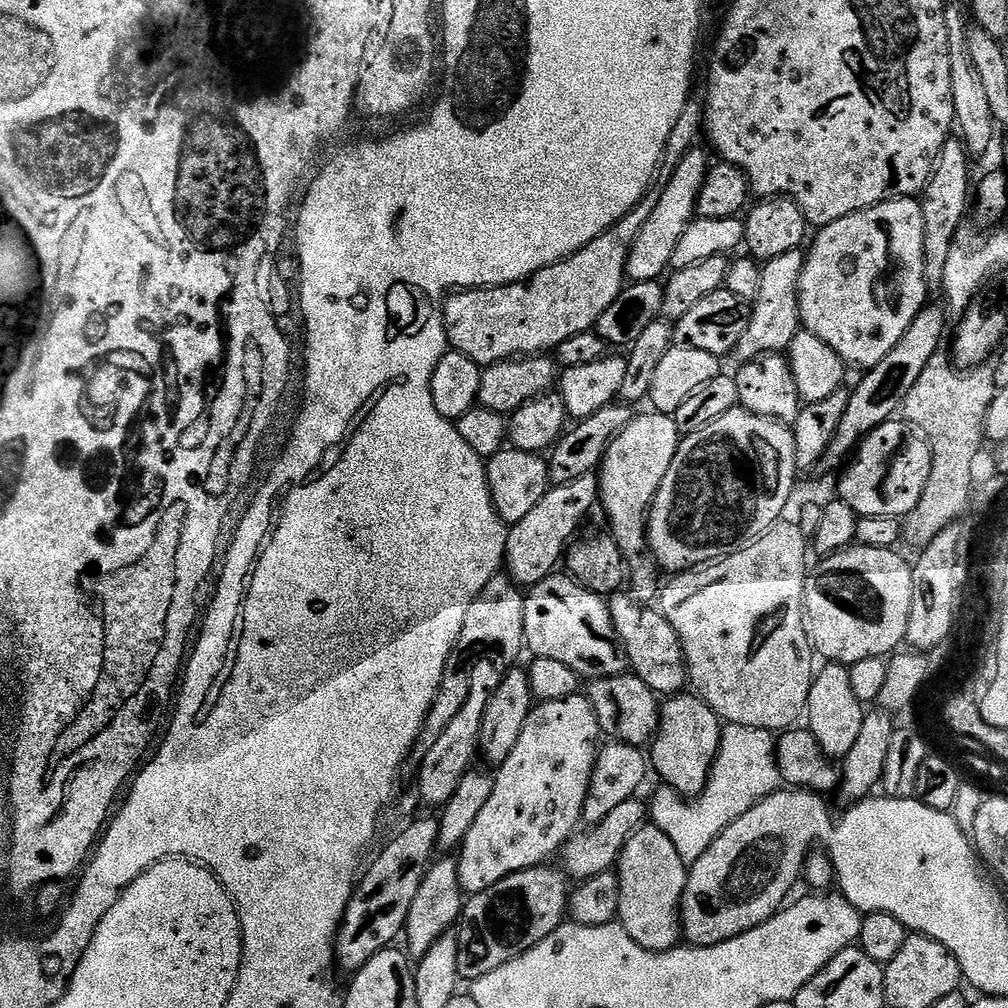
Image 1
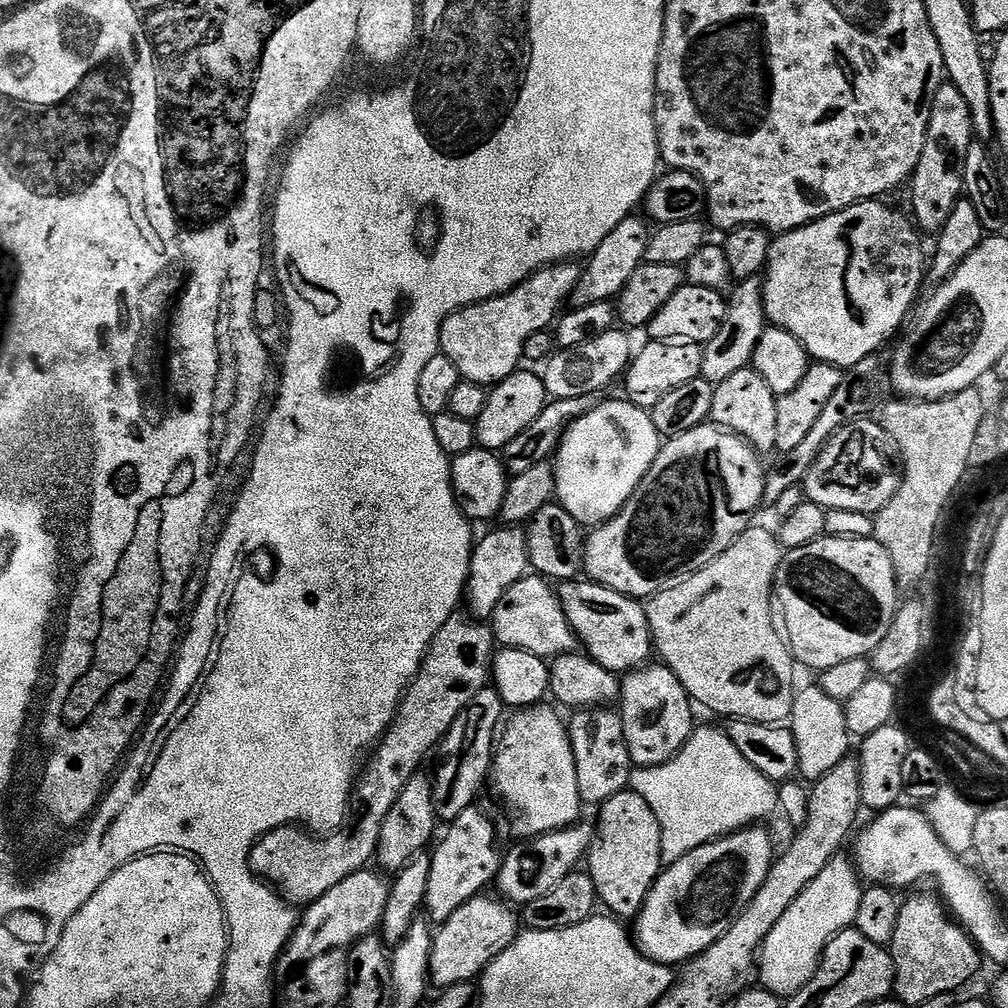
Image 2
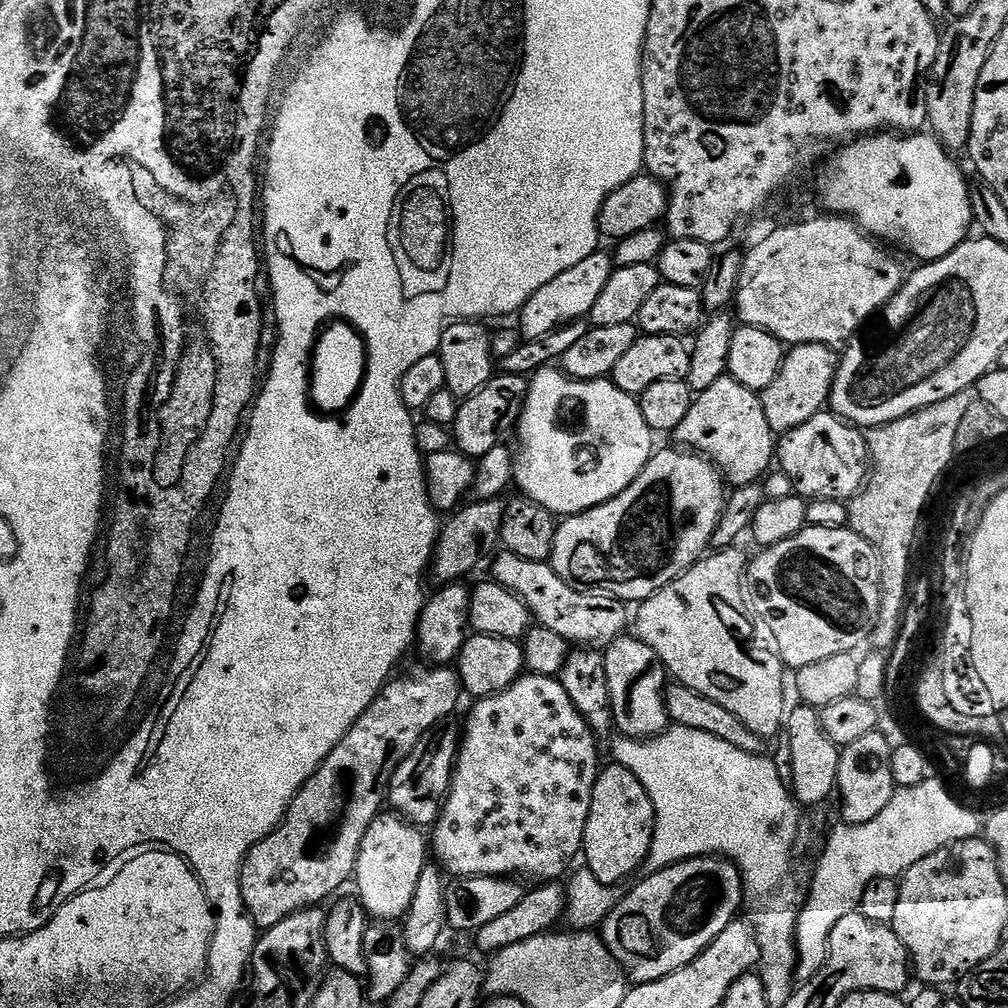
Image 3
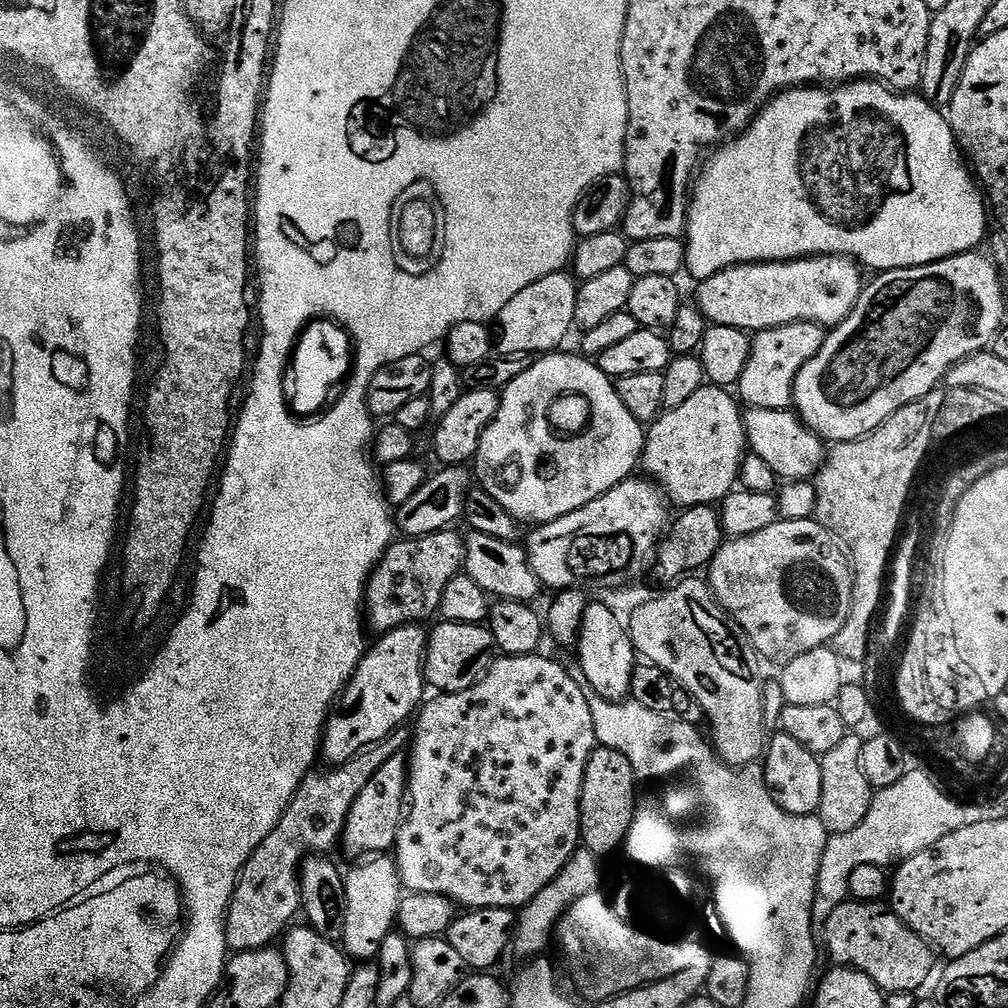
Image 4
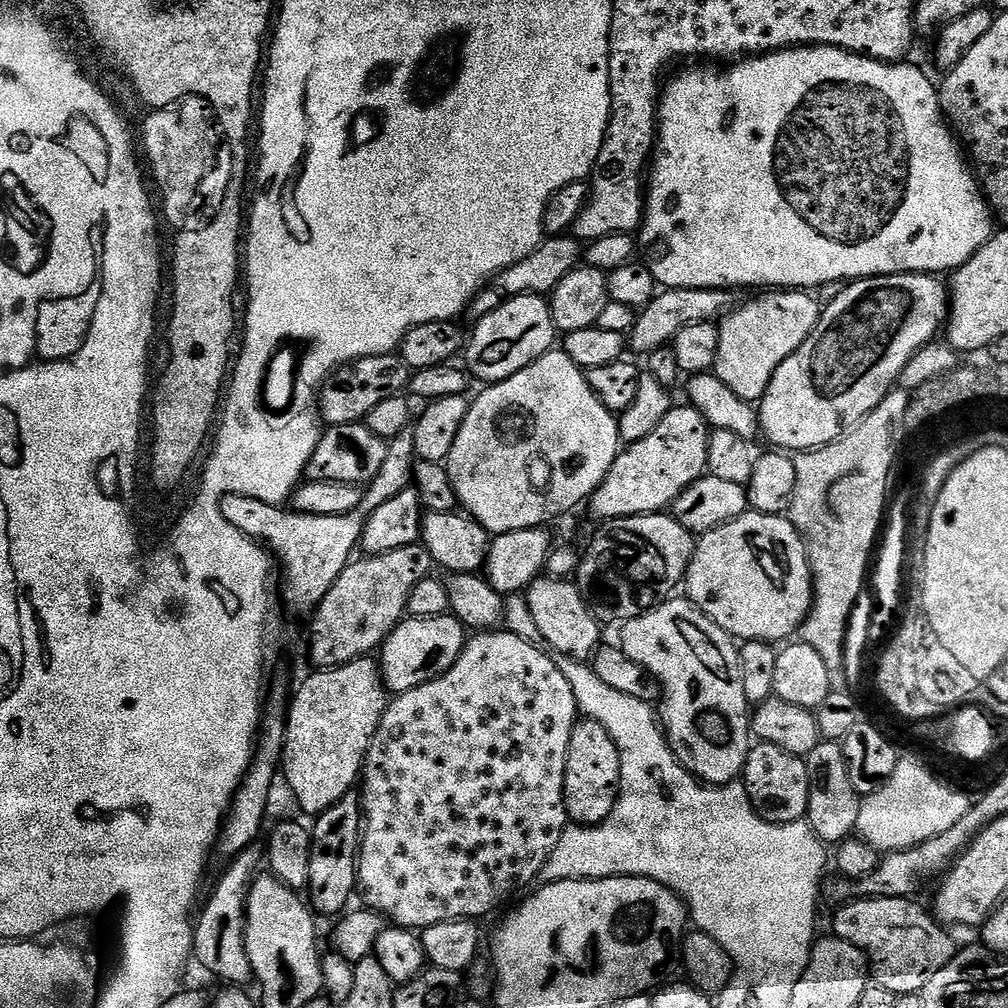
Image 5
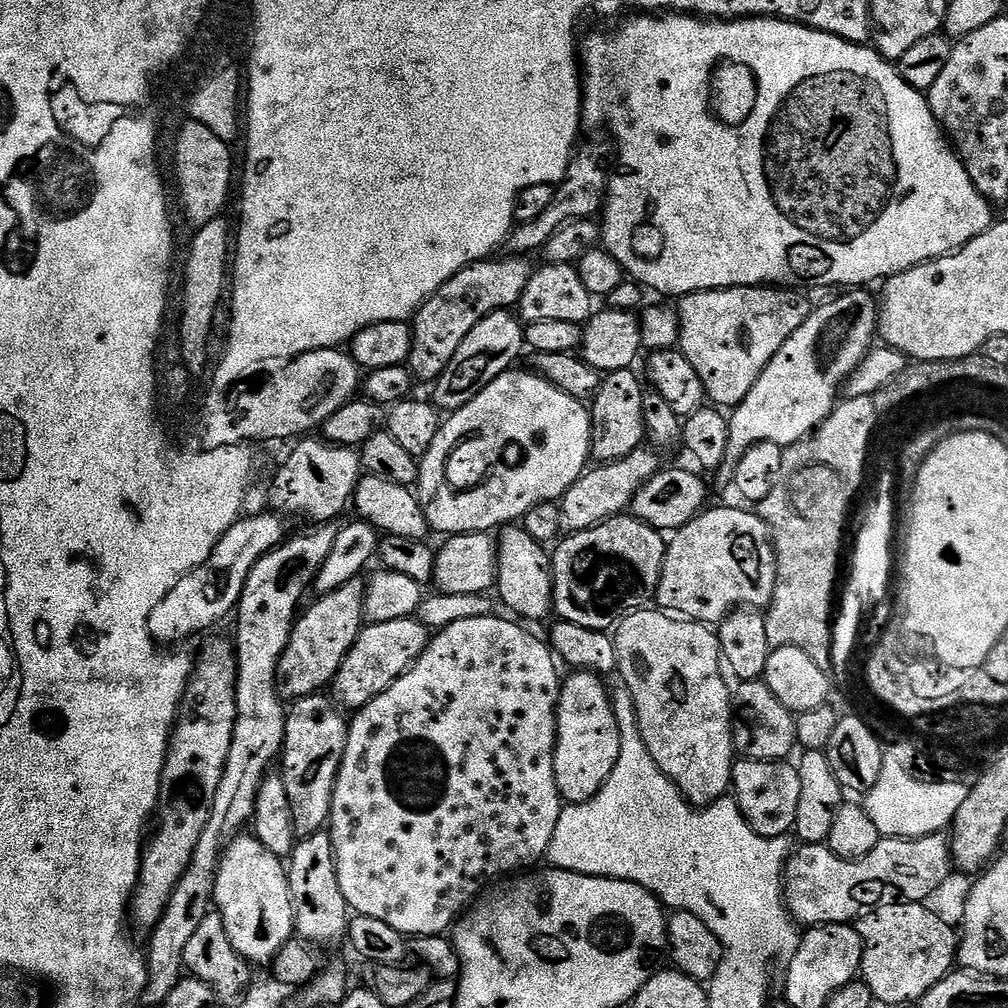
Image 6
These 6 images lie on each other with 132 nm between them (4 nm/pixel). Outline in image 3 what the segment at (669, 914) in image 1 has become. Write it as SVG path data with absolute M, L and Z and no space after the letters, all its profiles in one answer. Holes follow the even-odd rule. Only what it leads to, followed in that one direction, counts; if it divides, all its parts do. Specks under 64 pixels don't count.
M608 762L601 767L596 774L594 782L594 794L590 802L590 818L586 818L586 834L584 835L584 847L582 860L585 860L587 871L598 878L598 882L623 885L627 876L638 873L644 867L644 861L650 854L650 842L654 838L654 826L656 815L654 814L654 802L650 802L650 794L646 794L646 786L643 780L639 780L629 768L615 762Z

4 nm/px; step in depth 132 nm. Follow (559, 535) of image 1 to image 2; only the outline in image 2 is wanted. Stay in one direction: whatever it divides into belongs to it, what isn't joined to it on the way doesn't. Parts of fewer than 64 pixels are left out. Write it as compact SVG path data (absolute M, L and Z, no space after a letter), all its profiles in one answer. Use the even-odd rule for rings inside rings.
M499 526L484 537L479 537L472 552L472 572L468 575L466 604L472 607L471 615L484 622L492 615L492 611L506 598L506 590L514 586L524 576L529 575L528 538L525 529L520 526Z

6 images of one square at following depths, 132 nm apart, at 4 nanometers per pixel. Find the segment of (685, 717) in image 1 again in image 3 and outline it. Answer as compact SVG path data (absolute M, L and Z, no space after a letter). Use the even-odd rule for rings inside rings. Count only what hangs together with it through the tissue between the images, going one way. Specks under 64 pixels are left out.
M632 634L619 636L602 653L615 731L629 740L647 740L650 736L659 736L669 727L670 721L664 705L666 669L658 654L654 654L646 642Z

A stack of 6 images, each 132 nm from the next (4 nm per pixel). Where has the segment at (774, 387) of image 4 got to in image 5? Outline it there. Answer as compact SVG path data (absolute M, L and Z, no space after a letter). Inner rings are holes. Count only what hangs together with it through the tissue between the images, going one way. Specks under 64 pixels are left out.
M768 290L749 304L733 307L719 321L718 354L714 374L738 398L749 402L764 399L774 372L818 326L822 305L815 295L804 290Z

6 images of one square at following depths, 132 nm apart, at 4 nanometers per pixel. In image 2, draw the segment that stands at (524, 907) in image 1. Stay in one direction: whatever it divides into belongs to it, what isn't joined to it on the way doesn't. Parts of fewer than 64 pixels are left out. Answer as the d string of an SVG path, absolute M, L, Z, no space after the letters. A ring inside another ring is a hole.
M488 895L474 897L439 925L432 940L430 960L430 980L435 987L437 984L437 989L453 988L455 984L467 984L482 977L491 963L520 935L522 920L517 909L503 898Z

